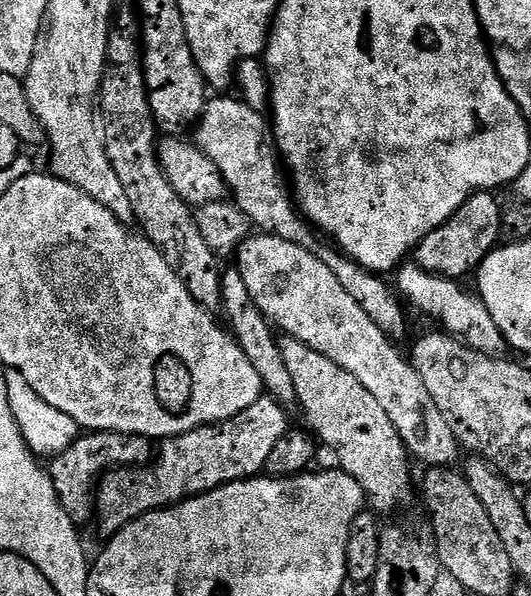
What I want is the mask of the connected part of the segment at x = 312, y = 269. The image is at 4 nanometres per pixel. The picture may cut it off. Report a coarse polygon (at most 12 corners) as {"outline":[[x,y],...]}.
{"outline":[[277,235],[234,256],[254,305],[378,400],[413,460],[462,455],[411,362]]}

